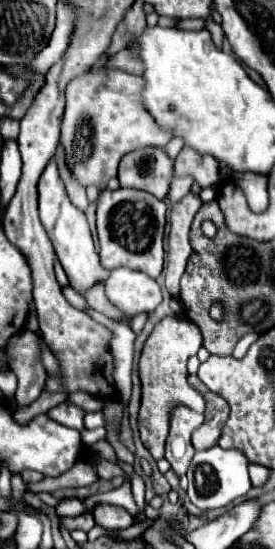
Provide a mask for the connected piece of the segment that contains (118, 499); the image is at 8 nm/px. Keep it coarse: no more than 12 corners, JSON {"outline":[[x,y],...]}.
{"outline":[[131,484],[83,500],[85,507],[98,501],[126,509],[134,518],[139,509],[133,499]]}

